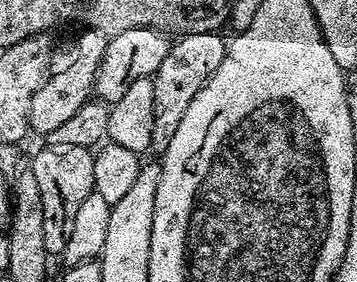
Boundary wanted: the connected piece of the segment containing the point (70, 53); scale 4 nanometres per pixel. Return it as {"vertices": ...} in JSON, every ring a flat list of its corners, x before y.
{"vertices":[[91,29,81,30,77,39,64,43,55,48,52,52,50,77,34,93,30,101,29,124,31,130,45,137,51,130,58,128,58,125,69,120,78,110,83,108,84,103,89,102,96,83,98,65,102,63,102,57,108,48,109,36,101,31]]}

